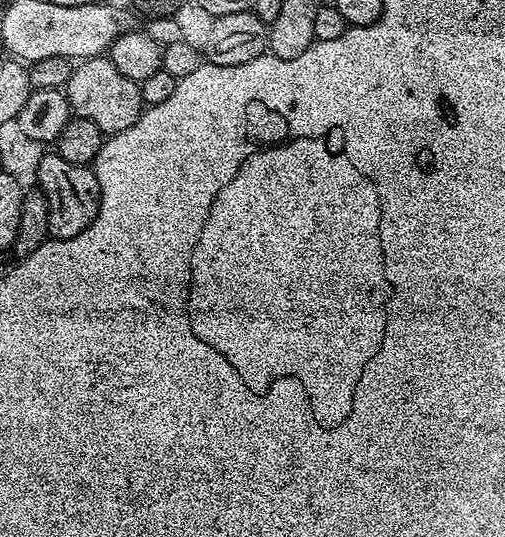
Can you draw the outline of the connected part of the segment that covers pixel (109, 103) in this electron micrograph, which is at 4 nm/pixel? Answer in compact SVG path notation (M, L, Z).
M104 55L80 61L63 91L69 100L72 115L95 122L102 134L122 132L127 130L127 126L135 126L143 111L140 83L119 74L119 70L115 70L115 66Z

